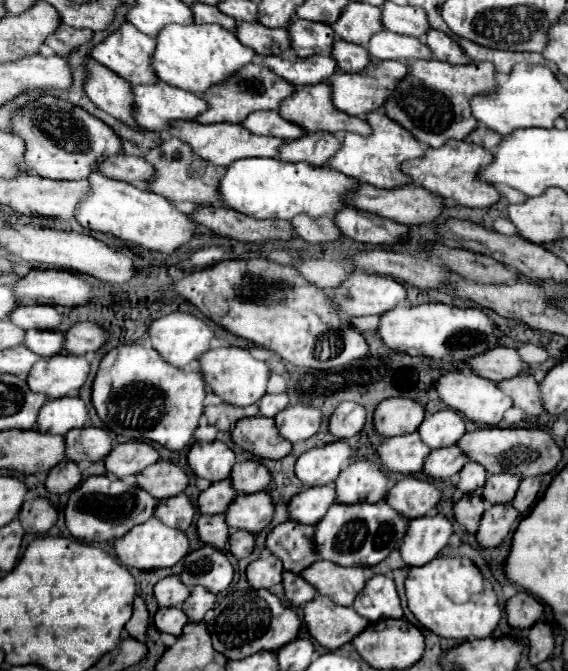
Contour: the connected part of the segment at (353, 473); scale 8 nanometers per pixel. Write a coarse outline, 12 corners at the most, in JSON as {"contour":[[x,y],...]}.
{"contour":[[370,460],[346,466],[334,480],[342,504],[380,502],[386,474]]}

